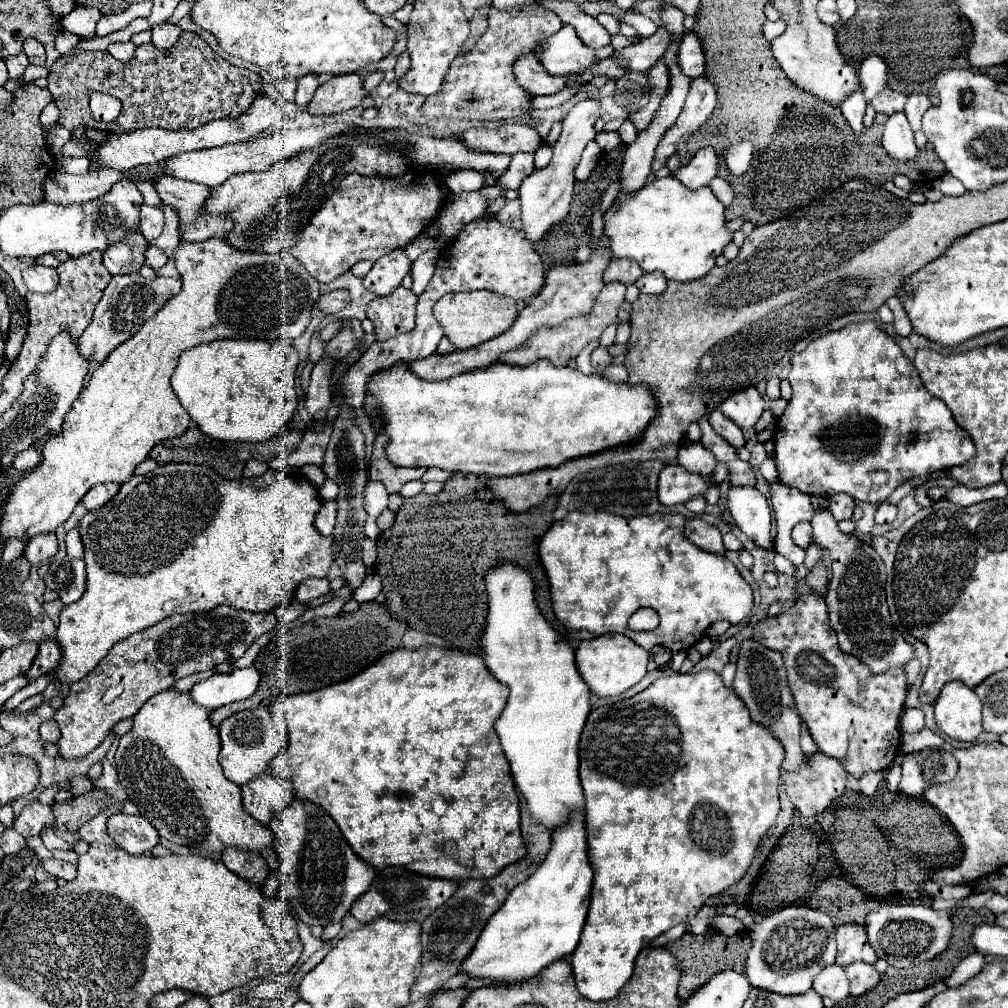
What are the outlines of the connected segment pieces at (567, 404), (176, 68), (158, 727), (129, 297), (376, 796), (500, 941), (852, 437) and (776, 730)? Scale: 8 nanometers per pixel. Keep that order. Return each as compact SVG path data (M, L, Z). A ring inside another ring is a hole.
M539 360L527 368L511 364L491 364L483 370L471 370L441 382L427 382L411 376L405 362L397 362L389 370L375 372L367 384L365 408L379 408L383 418L381 432L391 440L387 456L397 466L443 468L477 476L515 476L541 468L555 468L567 460L593 456L609 448L639 442L645 428L657 416L657 402L647 384L611 382L601 374L583 374L577 368L553 366Z
M183 32L171 52L159 52L153 44L143 44L137 48L135 58L129 60L127 64L115 60L109 52L79 52L75 56L61 56L51 66L51 74L47 82L49 82L47 88L61 110L59 124L63 128L73 130L77 126L87 126L103 132L131 132L135 128L145 128L145 126L181 130L181 128L197 128L211 120L237 118L241 116L241 112L247 112L247 108L263 88L261 76L257 72L229 64L227 60L217 56L209 48L209 44L203 38L199 38L195 32ZM91 90L119 98L123 102L123 114L119 114L119 118L115 118L113 122L97 122L89 110Z
M175 688L163 690L151 696L143 708L133 716L133 728L119 740L115 754L115 768L119 782L127 788L127 796L135 800L139 814L147 816L159 830L159 836L193 850L219 856L225 846L237 846L247 850L265 848L273 836L271 830L253 820L241 804L241 788L225 778L219 764L219 730L209 720L211 710L201 708L191 700L189 692L177 692Z
M139 274L113 276L103 292L103 298L95 308L93 322L85 328L83 336L79 338L79 352L83 352L89 360L93 360L93 354L97 354L97 364L101 364L111 354L113 348L131 338L179 290L181 290L179 278L159 276L157 280L145 280Z
M423 646L419 650L399 648L399 652L391 652L391 656L385 656L383 660L379 660L379 664L365 668L351 680L315 692L289 694L275 700L271 704L271 719L276 725L275 728L287 738L287 748L281 752L281 756L277 756L271 762L271 774L291 780L295 798L309 800L325 808L341 828L345 840L355 850L355 854L377 870L385 866L401 866L415 874L441 878L441 880L455 880L455 882L469 878L487 880L491 876L497 876L505 866L519 862L527 854L519 830L519 798L509 772L509 762L501 750L499 738L493 728L493 722L499 718L499 712L507 704L507 696L509 696L507 686L499 684L487 672L483 658L479 654L467 654L457 648L437 648L437 646Z
M577 808L571 812L569 820L557 828L551 836L551 850L545 862L537 868L533 876L529 876L523 884L517 884L513 892L507 896L499 912L491 916L485 924L479 944L475 944L475 952L463 962L461 972L469 974L471 978L491 978L497 984L515 984L521 980L529 980L537 976L547 964L569 958L579 942L581 928L587 918L589 900L591 900L591 886L593 886L593 868L589 860L589 844L587 844L587 830L585 830L585 810Z
M863 320L863 322L853 322L847 324L841 330L829 332L817 340L813 340L803 352L797 352L791 360L791 372L789 372L789 382L793 388L793 398L787 404L785 414L776 422L774 433L774 454L775 454L775 468L779 474L779 480L783 484L789 484L797 490L801 490L803 494L809 496L825 496L831 498L839 492L849 494L853 500L861 500L861 502L871 502L871 504L881 504L887 500L887 496L903 482L907 480L919 480L925 478L927 474L935 472L935 470L947 470L953 466L961 466L965 462L969 462L975 456L975 444L971 440L971 436L967 432L963 432L963 428L959 428L947 408L947 404L935 396L931 396L923 382L919 380L919 374L915 370L915 366L909 362L909 358L905 360L903 350L899 348L899 344L887 336L875 320ZM909 434L917 434L915 442L909 442Z
M743 640L739 650L739 660L737 660L737 674L733 680L733 690L745 702L751 720L769 728L769 732L783 744L785 748L783 770L797 772L805 760L805 754L799 746L801 718L795 712L795 702L787 686L787 674L785 674L781 654L775 650L761 648L761 644L755 640Z

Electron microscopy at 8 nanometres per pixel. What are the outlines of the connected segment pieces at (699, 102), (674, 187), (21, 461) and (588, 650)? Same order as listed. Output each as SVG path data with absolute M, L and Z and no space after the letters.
M705 76L691 80L685 108L679 114L677 122L665 132L663 140L659 142L651 170L659 170L661 166L665 166L665 162L667 162L665 158L671 156L677 150L677 146L683 144L689 138L689 134L693 134L707 120L707 116L715 108L715 98L717 98L715 88Z
M667 176L667 178L659 178L651 184L645 184L635 196L621 196L609 210L607 214L603 216L603 222L605 222L605 234L611 238L611 252L613 252L613 258L633 258L637 260L637 264L643 268L643 272L655 272L655 270L661 270L665 274L667 280L679 280L679 282L691 282L691 280L699 280L703 278L705 274L709 274L713 268L715 268L715 258L723 254L723 248L733 240L733 232L727 230L727 218L725 218L725 206L715 198L715 194L711 192L709 186L703 186L699 188L697 192L695 190L687 190L683 184L679 184L679 180L675 180L673 176Z
M27 448L15 458L13 468L17 468L17 470L31 470L31 468L35 468L39 464L39 460L41 460L41 454L35 448Z
M603 634L595 640L583 640L575 654L579 674L595 696L619 696L647 674L649 652L623 634Z

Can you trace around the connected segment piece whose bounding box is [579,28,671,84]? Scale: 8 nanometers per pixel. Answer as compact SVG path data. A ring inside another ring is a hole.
M659 28L653 36L641 38L629 48L615 50L611 58L591 64L579 74L579 82L589 84L595 76L607 76L617 80L629 72L647 72L647 68L651 68L651 62L663 56L667 44L671 44L671 38L667 36L665 28Z

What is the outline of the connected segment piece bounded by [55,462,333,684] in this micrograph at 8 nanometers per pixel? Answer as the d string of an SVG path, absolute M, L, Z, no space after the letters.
M169 462L169 464L157 464L157 468L145 476L133 476L129 482L121 484L121 490L117 492L117 496L111 498L103 508L91 510L81 518L79 532L81 532L81 540L85 546L87 592L75 604L65 606L61 612L61 622L57 628L57 642L61 646L61 662L59 662L55 678L59 682L67 682L67 684L81 680L89 670L93 670L97 666L97 662L111 650L113 644L121 642L123 638L127 638L135 632L141 632L141 630L153 626L157 620L165 620L167 616L173 616L173 614L205 612L205 610L213 610L223 604L229 604L239 610L249 610L249 612L271 612L271 610L279 608L285 600L291 600L295 596L295 588L299 586L301 580L305 580L309 576L325 578L329 564L333 562L333 536L323 536L313 526L319 506L321 506L319 494L309 484L309 480L305 476L293 478L283 472L265 472L263 476L253 478L253 480L247 480L247 478L229 480L229 478L223 478L221 474L217 474L209 466L187 464L187 462L181 462L181 464Z

